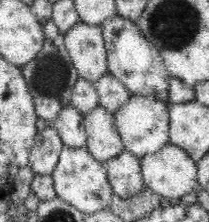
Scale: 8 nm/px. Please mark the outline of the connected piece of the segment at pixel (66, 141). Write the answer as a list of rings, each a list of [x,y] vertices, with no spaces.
[[[64,107],[50,127],[59,134],[63,146],[80,149],[87,146],[87,132],[83,125],[84,115],[74,107]]]

